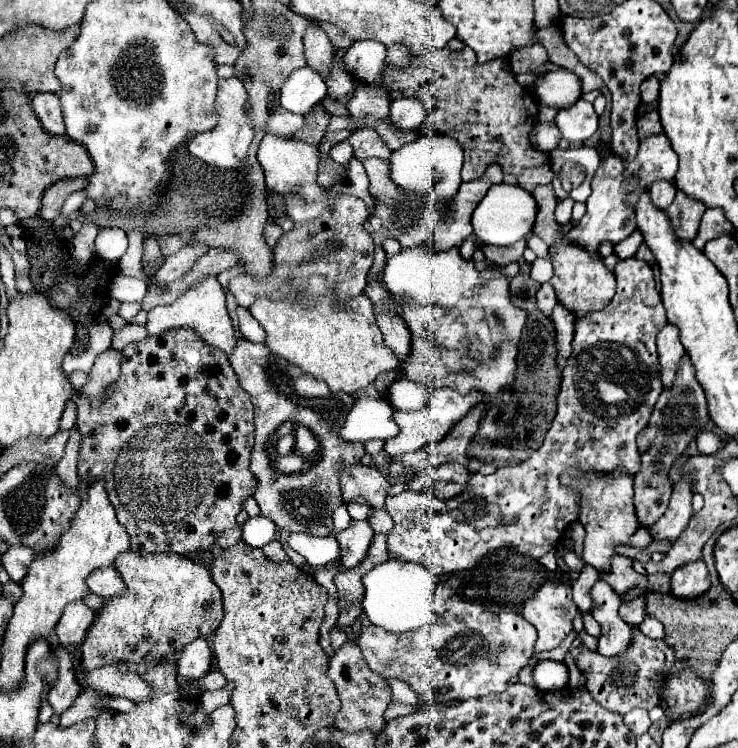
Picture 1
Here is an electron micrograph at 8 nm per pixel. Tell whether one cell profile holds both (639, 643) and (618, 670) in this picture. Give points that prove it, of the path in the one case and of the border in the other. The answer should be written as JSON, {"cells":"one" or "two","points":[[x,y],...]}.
{"cells":"one","points":[[630,657]]}

